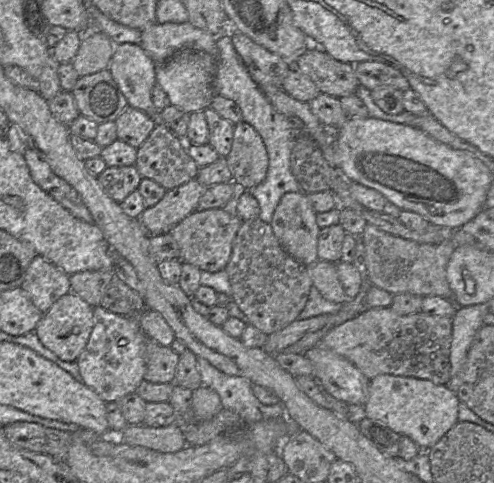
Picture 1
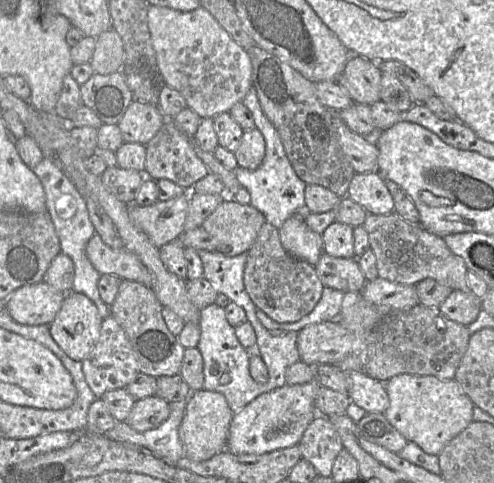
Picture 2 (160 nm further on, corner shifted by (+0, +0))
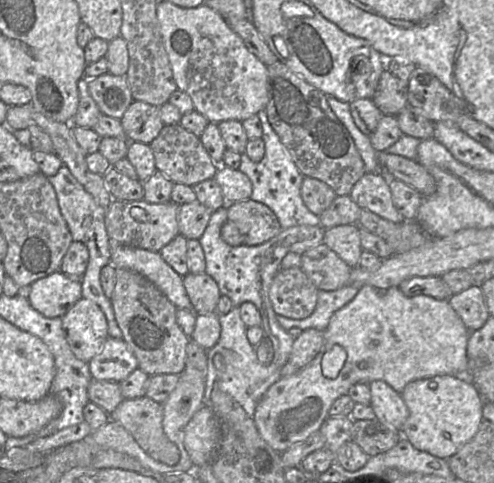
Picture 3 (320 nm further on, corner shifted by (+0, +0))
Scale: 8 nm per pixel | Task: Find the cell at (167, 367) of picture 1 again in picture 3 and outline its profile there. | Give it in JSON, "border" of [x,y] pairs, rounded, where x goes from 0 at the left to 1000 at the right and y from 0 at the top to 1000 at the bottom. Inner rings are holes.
{"border":[[[235,553],[235,586],[223,617],[249,702],[279,745],[279,762],[302,778],[364,776],[377,754],[377,714],[385,700],[356,665],[358,636],[291,569]]]}

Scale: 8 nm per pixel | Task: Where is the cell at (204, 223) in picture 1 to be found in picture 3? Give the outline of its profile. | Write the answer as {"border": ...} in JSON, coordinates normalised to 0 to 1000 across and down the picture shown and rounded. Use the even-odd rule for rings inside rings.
{"border":[[[512,412],[460,420],[460,455],[472,482],[490,495],[468,509],[512,509],[559,489],[571,470],[557,441],[536,422]]]}

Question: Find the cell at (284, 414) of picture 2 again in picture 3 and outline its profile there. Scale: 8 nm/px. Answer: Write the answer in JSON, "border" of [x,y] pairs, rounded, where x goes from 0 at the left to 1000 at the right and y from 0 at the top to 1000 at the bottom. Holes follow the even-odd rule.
{"border":[[[733,590],[727,596],[721,613],[698,634],[682,642],[668,658],[662,679],[656,683],[658,708],[654,720],[644,735],[615,762],[585,781],[571,781],[561,791],[551,795],[536,812],[528,828],[518,841],[512,870],[520,890],[532,911],[557,934],[571,938],[583,932],[599,917],[617,913],[630,899],[644,892],[656,872],[666,863],[666,847],[674,832],[702,818],[706,805],[723,793],[747,795],[755,789],[777,789],[808,816],[814,814],[820,799],[840,787],[874,783],[881,778],[913,776],[925,781],[945,781],[951,770],[951,747],[945,737],[945,712],[951,694],[951,683],[941,675],[931,654],[909,629],[907,619],[883,619],[870,613],[824,613],[808,594],[791,594],[785,598],[761,596],[751,590]]]}

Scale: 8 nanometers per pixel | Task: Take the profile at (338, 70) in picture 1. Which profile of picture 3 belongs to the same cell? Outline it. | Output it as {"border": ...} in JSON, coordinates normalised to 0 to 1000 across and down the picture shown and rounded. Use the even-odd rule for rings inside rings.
{"border":[[[777,145],[753,207],[777,238],[804,238],[826,217],[824,170]]]}

